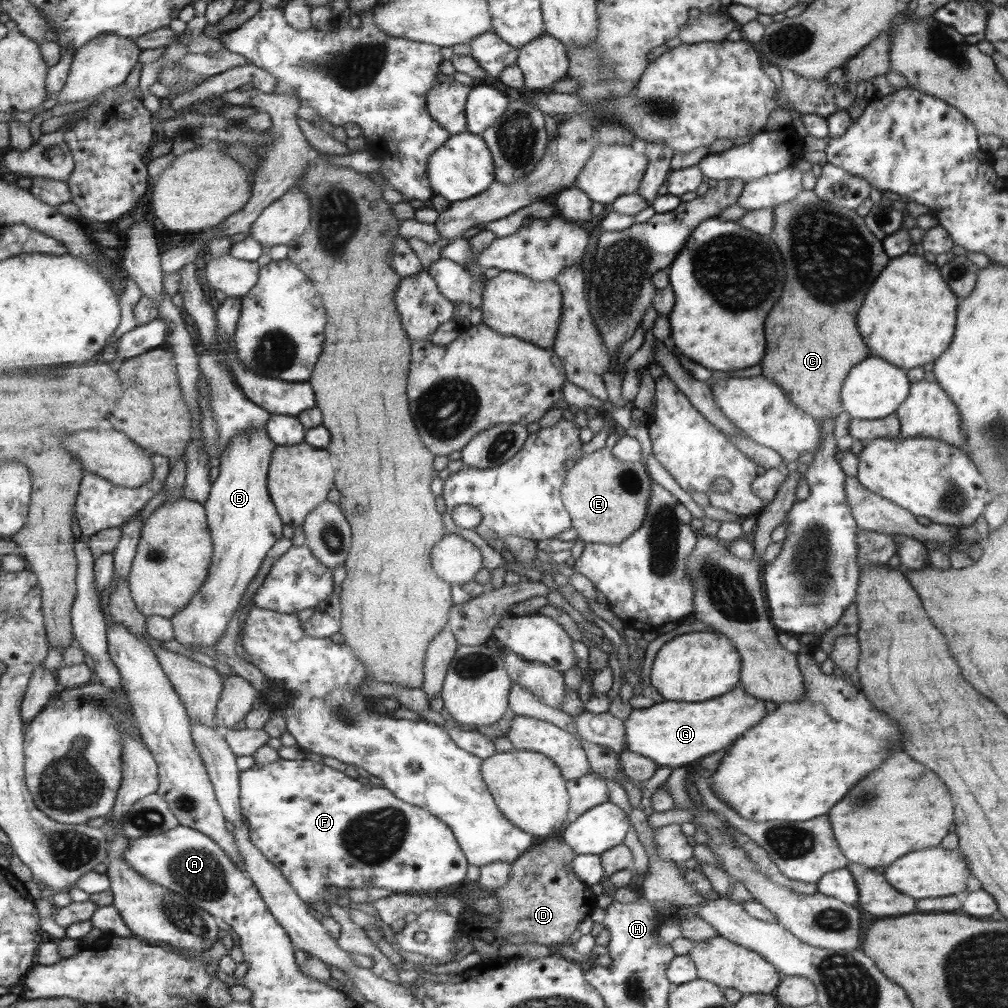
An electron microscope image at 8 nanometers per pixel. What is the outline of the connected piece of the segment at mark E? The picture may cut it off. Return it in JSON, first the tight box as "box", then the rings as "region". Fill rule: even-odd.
{"box":[562,447,650,546],"region":[[[607,447],[598,449],[591,454],[584,453],[577,461],[573,462],[562,488],[562,499],[566,509],[570,512],[572,526],[576,529],[578,539],[585,543],[618,546],[643,525],[650,497],[650,476],[648,476],[647,468],[644,468],[644,465],[643,461],[622,462]]]}

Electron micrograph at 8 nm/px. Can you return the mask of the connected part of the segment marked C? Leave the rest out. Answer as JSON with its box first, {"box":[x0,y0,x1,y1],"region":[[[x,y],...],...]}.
{"box":[760,190,891,421],"region":[[[801,190],[796,195],[796,198],[779,204],[772,210],[775,221],[772,232],[768,236],[776,238],[776,242],[780,242],[780,250],[784,250],[784,262],[788,262],[788,290],[784,290],[784,298],[780,298],[780,306],[776,306],[776,310],[772,310],[772,314],[768,314],[768,354],[765,354],[762,362],[760,362],[760,366],[762,366],[761,375],[770,378],[774,383],[780,382],[780,387],[784,386],[783,390],[786,391],[787,397],[791,398],[791,402],[817,421],[834,418],[842,410],[842,402],[840,402],[840,398],[842,398],[842,394],[840,394],[840,390],[843,388],[842,382],[846,380],[846,376],[852,370],[852,366],[856,366],[862,360],[866,360],[868,354],[870,354],[868,352],[869,348],[864,344],[863,338],[858,332],[858,326],[856,326],[858,308],[860,308],[868,288],[874,284],[874,280],[878,278],[880,270],[886,268],[891,258],[886,253],[882,240],[876,238],[875,234],[867,227],[863,217],[856,213],[856,210],[848,210],[847,208],[832,205],[830,202],[824,202],[819,199],[818,194],[813,190]]]}

